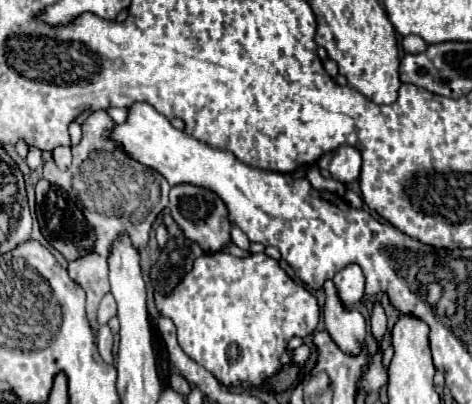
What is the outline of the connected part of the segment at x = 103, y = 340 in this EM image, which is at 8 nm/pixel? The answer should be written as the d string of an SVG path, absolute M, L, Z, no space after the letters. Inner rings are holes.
M102 324L102 326L98 328L96 338L98 338L98 350L100 350L104 362L110 364L114 358L112 358L112 332L110 332L108 324Z

